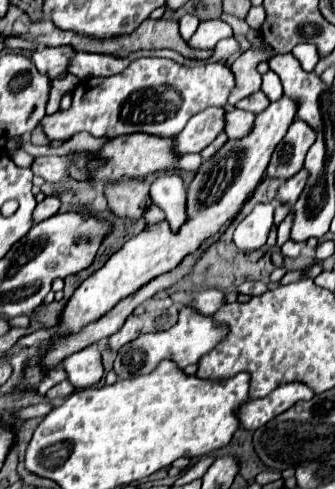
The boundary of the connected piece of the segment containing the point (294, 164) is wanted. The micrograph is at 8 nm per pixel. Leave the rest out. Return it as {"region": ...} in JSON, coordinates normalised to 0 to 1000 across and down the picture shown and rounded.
{"region":[[[878,245],[860,262],[860,274],[842,282],[830,303],[812,315],[800,335],[800,360],[818,364],[872,364],[884,352],[901,348],[907,323],[919,303],[937,294],[943,270],[901,245]]]}

